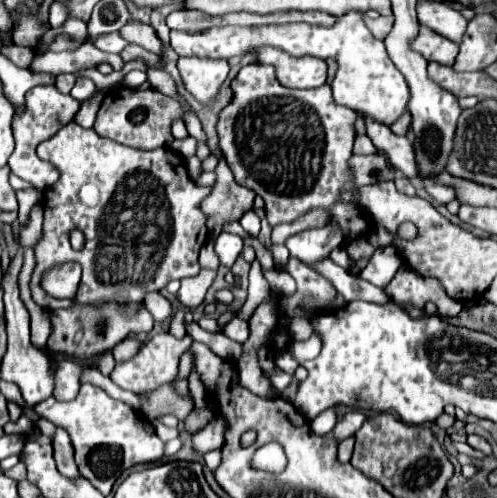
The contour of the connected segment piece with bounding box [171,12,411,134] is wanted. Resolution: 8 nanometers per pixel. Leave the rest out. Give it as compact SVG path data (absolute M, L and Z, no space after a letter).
M361 12L345 14L343 18L337 20L333 28L289 24L289 26L223 26L223 28L211 28L209 32L201 32L197 36L189 36L185 32L171 32L171 48L179 56L229 60L233 56L245 56L249 50L255 50L261 46L279 48L289 56L317 56L323 60L335 58L339 64L337 76L331 82L335 102L349 106L357 112L363 112L381 124L387 124L387 126L391 124L391 130L395 134L407 132L411 124L411 114L409 110L405 110L409 102L407 82L403 74L391 64L385 44L377 40L365 26Z

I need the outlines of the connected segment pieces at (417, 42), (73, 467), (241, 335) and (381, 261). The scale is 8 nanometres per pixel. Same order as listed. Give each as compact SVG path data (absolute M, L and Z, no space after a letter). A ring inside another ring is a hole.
M427 26L419 28L419 34L409 42L409 46L419 52L425 60L435 60L439 64L451 66L457 56L457 44L445 40L443 36L437 36L437 32L429 30Z
M57 428L55 432L55 442L53 442L53 450L55 450L55 462L57 462L57 470L67 476L67 478L79 478L79 470L77 464L73 460L73 444L69 440L69 434L63 428Z
M233 318L233 320L225 326L223 334L225 334L227 338L243 344L243 342L249 338L249 326L247 326L247 322L241 320L241 318Z
M387 246L387 248L377 248L369 260L369 264L361 270L361 276L383 288L389 280L391 280L391 272L397 272L397 268L403 264L401 256L397 254L397 250L393 246Z

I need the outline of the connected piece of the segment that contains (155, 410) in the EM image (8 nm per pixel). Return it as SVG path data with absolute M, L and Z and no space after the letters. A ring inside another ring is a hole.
M177 380L173 382L167 382L151 392L145 392L143 396L139 394L141 398L141 414L147 418L147 420L157 420L165 414L173 414L175 418L183 420L187 418L187 414L195 408L195 402L193 402L193 396L179 396L173 388ZM177 408L177 410L175 410Z

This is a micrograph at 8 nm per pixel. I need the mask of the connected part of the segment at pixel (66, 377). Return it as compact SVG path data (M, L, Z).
M61 358L59 360L59 370L55 374L55 390L53 398L55 400L73 400L79 392L79 380L81 380L81 370L83 364L71 360L71 358Z

